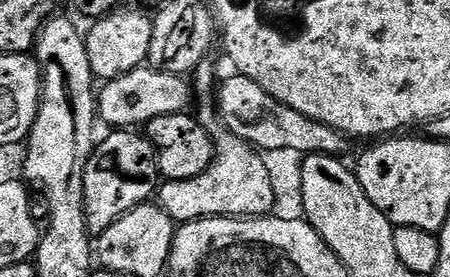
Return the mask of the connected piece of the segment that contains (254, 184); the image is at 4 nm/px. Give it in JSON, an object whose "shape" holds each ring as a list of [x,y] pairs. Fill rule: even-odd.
{"shape":[[[202,63],[195,70],[195,97],[201,100],[201,110],[195,113],[203,128],[213,138],[213,158],[199,175],[182,181],[165,181],[156,190],[155,201],[175,223],[200,221],[203,217],[268,217],[272,214],[275,192],[263,165],[262,154],[239,135],[226,129],[215,112],[215,81],[213,69]]]}

